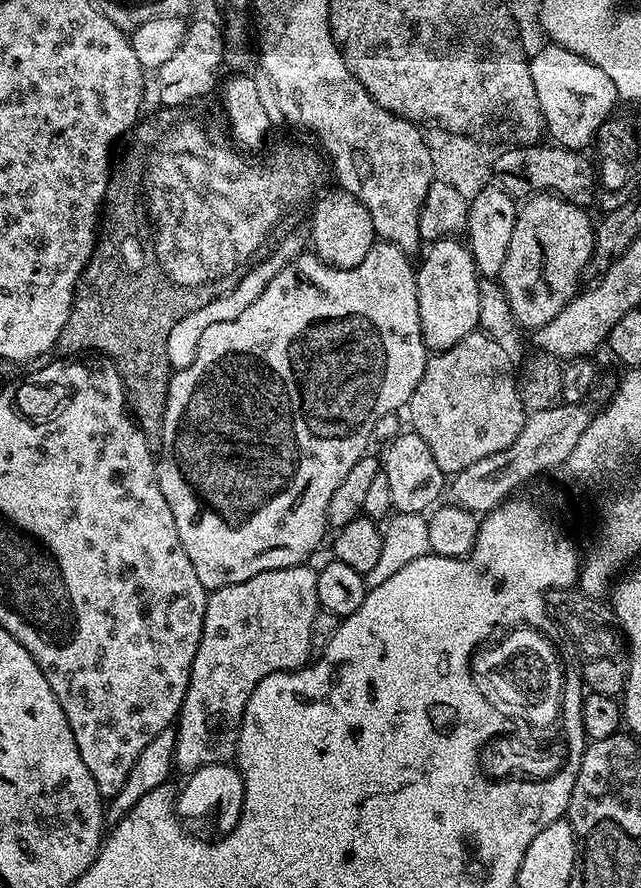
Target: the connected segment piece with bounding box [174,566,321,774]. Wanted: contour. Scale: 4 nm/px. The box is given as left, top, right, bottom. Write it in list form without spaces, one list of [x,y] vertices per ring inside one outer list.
[[[309,566],[279,568],[254,574],[246,582],[234,586],[211,589],[202,622],[202,638],[198,642],[198,654],[194,654],[194,666],[190,670],[190,682],[186,698],[180,707],[178,723],[175,725],[175,767],[191,774],[196,769],[211,764],[228,764],[236,754],[236,734],[246,710],[254,686],[275,672],[295,672],[305,667],[310,660],[310,625],[314,614],[321,611],[318,602],[317,569]]]

